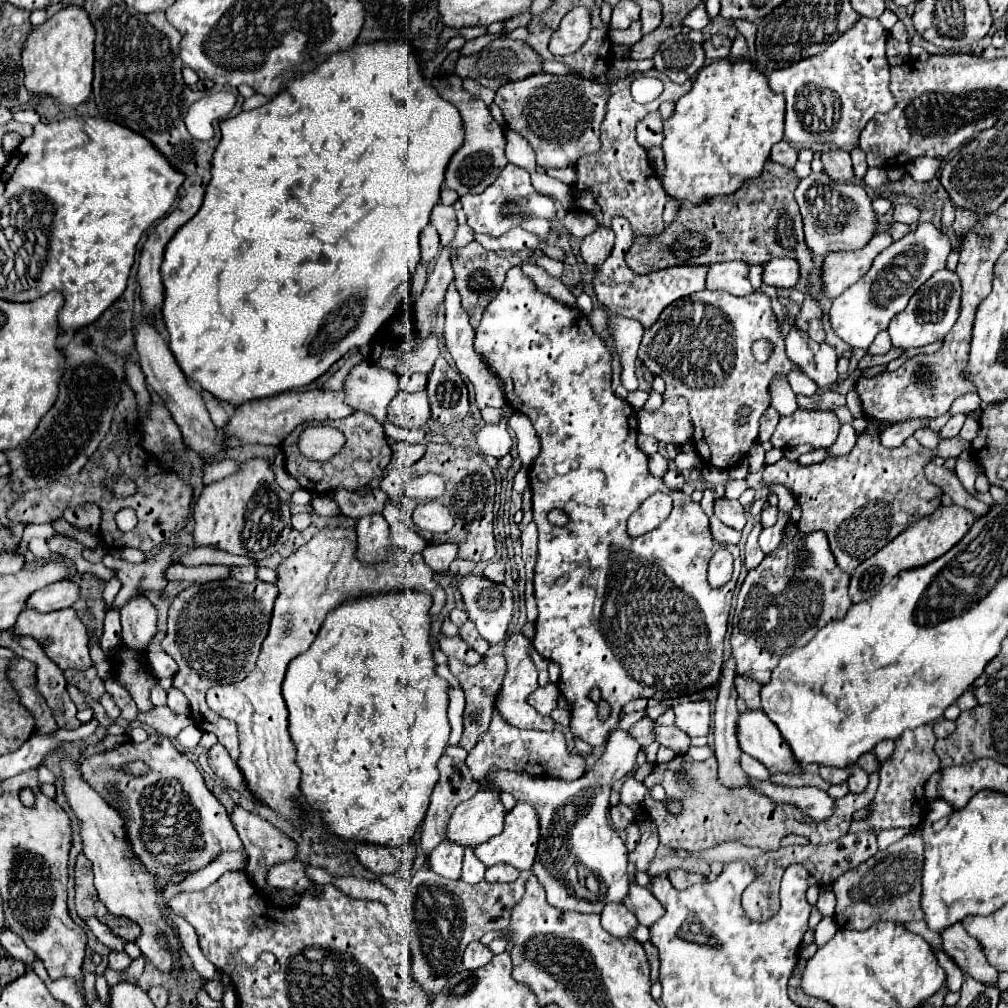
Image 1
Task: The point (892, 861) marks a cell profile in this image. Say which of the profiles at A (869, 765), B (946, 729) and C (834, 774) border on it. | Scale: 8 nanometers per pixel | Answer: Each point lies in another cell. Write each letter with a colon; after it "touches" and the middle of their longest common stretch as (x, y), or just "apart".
A: apart
B: apart
C: apart

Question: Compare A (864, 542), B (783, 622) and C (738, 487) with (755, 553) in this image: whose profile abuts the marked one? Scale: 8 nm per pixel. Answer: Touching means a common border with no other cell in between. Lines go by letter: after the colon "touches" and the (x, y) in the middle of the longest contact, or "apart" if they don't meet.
A: apart
B: touches (757, 564)
C: apart

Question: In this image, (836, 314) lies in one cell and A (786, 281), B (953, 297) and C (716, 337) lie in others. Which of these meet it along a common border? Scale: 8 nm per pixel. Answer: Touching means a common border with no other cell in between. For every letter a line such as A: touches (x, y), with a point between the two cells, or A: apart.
A: apart
B: touches (912, 296)
C: apart

